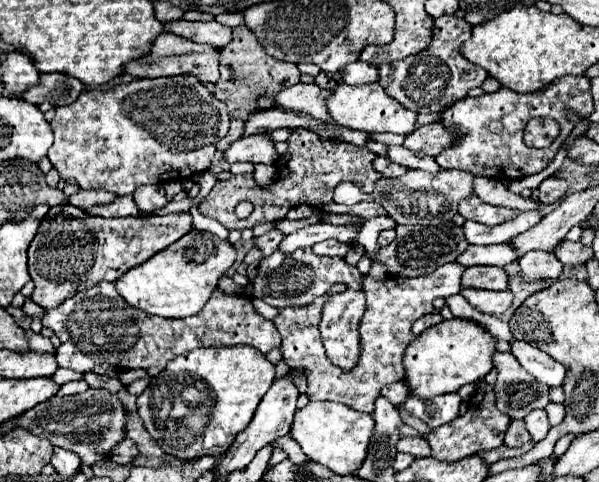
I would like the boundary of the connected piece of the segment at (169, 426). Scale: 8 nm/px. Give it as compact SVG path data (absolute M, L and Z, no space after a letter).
M221 346L221 348L197 348L197 350L191 350L189 354L183 354L175 360L171 360L167 364L167 368L157 376L157 378L151 378L151 384L147 386L147 390L137 398L137 412L143 420L143 426L147 428L147 432L155 438L155 442L163 448L163 452L179 458L179 460L193 460L193 458L199 458L199 456L221 456L223 452L227 452L227 448L231 446L231 440L235 440L235 436L239 432L243 432L247 428L247 424L251 422L253 418L253 412L259 404L259 400L265 396L265 392L269 390L269 386L273 384L273 378L275 378L275 366L263 356L259 354L255 348L251 346L235 346L235 348L227 348L227 346Z

